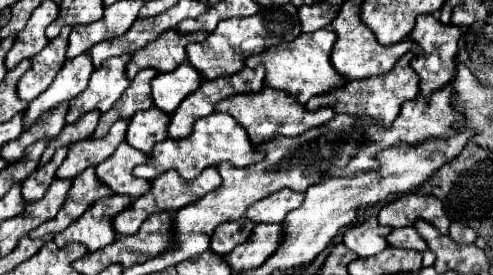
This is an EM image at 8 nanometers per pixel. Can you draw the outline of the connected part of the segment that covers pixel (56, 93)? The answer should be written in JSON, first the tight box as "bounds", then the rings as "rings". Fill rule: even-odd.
{"bounds":[23,54,93,130],"rings":[[[81,54],[77,58],[65,60],[63,68],[57,72],[57,76],[51,82],[51,86],[39,98],[35,98],[27,106],[27,110],[23,112],[23,126],[25,126],[25,130],[29,126],[33,126],[33,122],[41,114],[53,110],[61,102],[69,102],[79,92],[83,92],[87,88],[91,72],[93,72],[93,66],[91,66],[91,58],[87,58],[87,54]]]}

